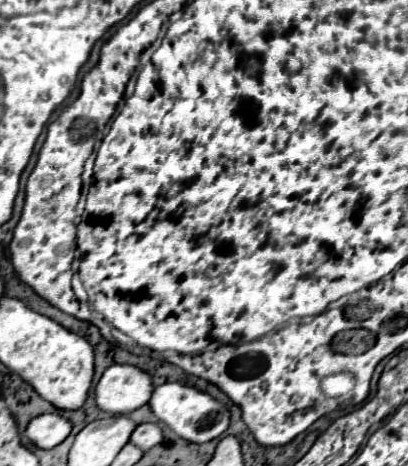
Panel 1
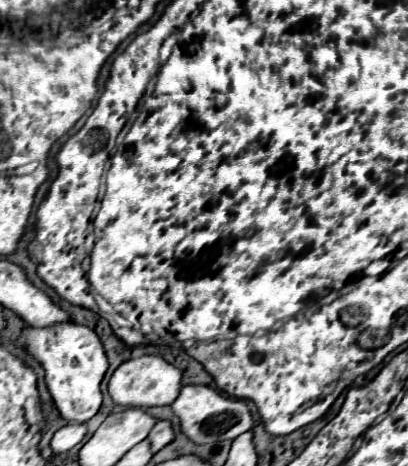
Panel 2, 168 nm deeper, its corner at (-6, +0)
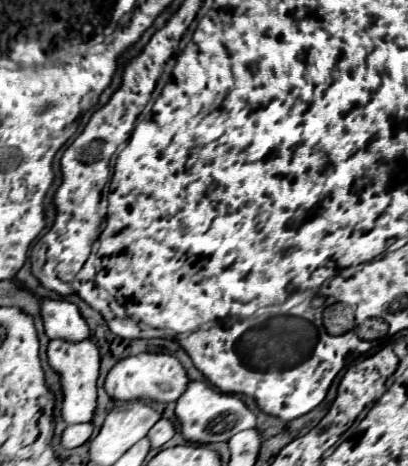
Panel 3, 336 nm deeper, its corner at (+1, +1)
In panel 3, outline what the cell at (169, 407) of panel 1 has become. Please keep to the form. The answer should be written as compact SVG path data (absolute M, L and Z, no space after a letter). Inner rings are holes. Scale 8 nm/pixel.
M191 381L187 391L177 399L175 415L181 423L181 433L187 441L193 439L193 443L219 443L229 441L235 433L253 429L257 423L255 413L235 395L221 393L213 389L211 385L205 385L203 381Z

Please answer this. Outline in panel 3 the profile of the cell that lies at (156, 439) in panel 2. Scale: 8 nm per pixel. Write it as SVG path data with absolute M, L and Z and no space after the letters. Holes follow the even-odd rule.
M159 419L159 421L151 427L151 431L147 433L147 437L149 437L149 441L151 441L151 447L161 447L161 445L165 445L173 435L175 435L175 427L173 427L173 423L171 423L169 419Z

